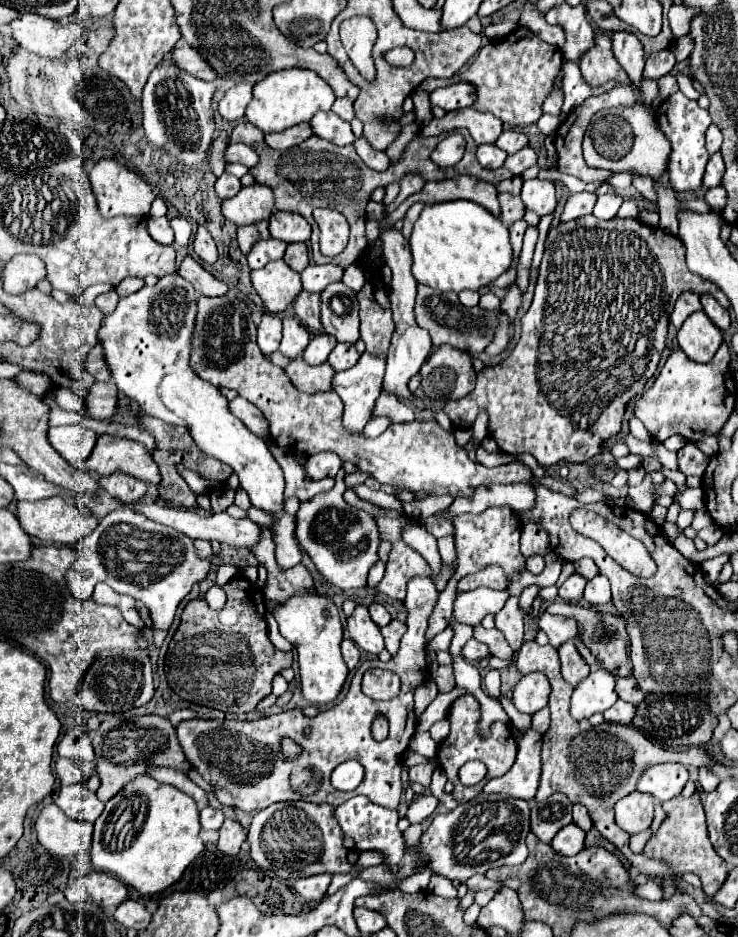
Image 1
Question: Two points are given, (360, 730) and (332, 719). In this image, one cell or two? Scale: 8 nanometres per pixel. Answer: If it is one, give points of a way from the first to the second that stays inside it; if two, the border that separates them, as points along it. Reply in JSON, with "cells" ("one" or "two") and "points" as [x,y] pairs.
{"cells":"one","points":[[346,720]]}

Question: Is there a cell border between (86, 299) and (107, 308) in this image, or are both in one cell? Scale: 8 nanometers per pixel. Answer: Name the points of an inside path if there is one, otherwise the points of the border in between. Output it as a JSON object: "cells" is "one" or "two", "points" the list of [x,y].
{"cells":"two","points":[[94,304],[94,301],[96,300],[96,297],[98,297],[98,295],[107,293],[108,291],[111,291],[113,288]]}

